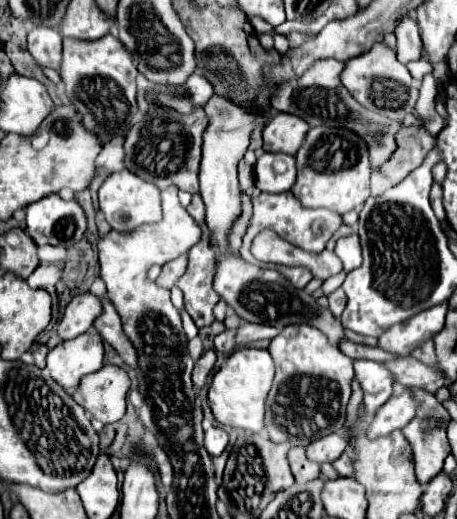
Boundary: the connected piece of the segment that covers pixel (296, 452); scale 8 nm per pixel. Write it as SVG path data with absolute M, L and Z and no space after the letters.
M302 446L290 448L288 462L290 462L290 470L292 470L292 474L294 474L298 484L304 484L304 482L310 482L314 478L320 478L320 466L306 458L306 452L304 452Z

